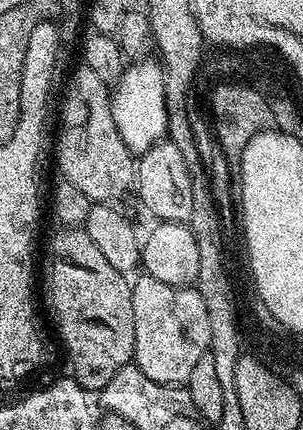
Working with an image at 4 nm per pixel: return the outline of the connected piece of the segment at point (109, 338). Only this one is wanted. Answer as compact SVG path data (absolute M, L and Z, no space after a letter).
M64 226L59 230L61 232L54 233L48 244L48 257L42 260L42 308L56 323L56 332L68 351L68 360L72 363L71 379L86 390L99 390L108 385L110 378L114 378L122 366L133 363L136 355L132 286L125 273L114 270L114 266L106 262L83 227Z

